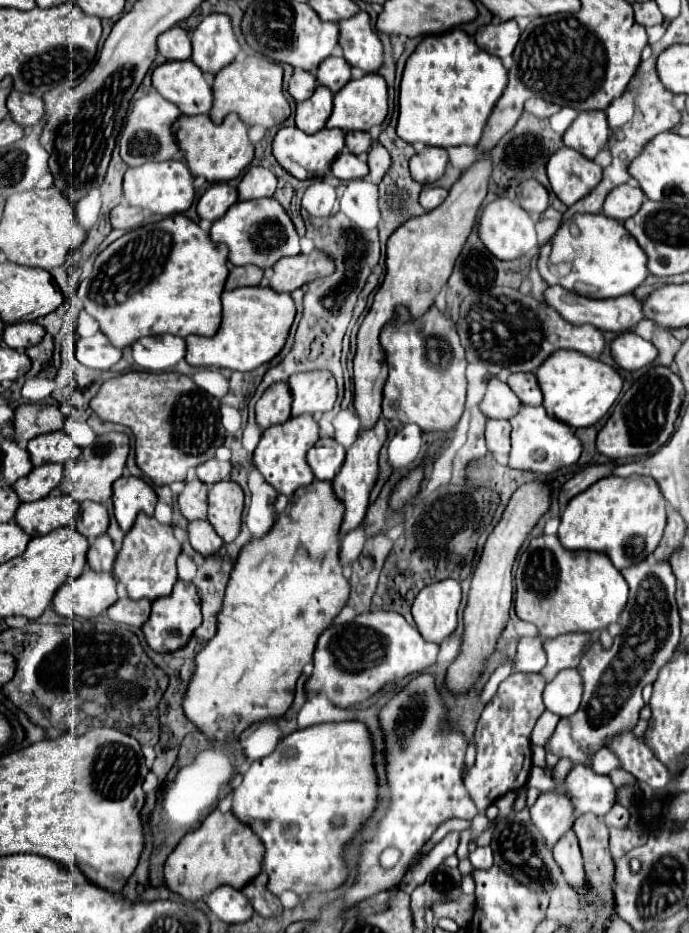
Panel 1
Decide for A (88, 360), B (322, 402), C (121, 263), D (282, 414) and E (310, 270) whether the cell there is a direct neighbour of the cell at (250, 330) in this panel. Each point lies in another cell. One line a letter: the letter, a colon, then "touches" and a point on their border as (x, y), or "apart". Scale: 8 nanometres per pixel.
A: apart
B: apart
C: touches (218, 326)
D: apart
E: touches (276, 291)

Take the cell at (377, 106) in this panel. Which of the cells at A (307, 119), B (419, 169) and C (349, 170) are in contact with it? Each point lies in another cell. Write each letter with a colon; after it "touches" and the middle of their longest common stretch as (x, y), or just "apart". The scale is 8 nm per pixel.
A: touches (331, 109)
B: apart
C: apart

